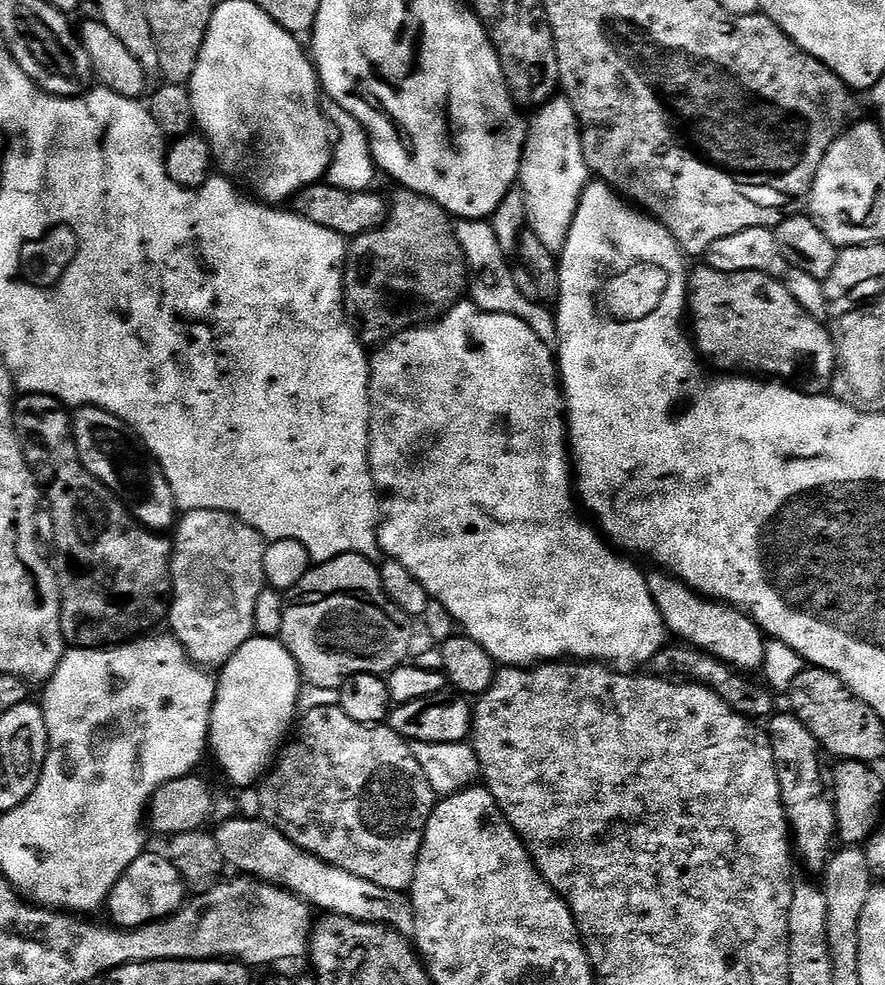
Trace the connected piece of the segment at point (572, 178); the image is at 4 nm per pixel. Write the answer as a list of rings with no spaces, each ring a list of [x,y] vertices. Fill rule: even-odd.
[[[567,98],[549,100],[533,116],[536,117],[527,125],[528,145],[524,147],[518,184],[524,191],[527,227],[542,238],[551,252],[559,253],[568,242],[576,212],[590,183],[584,138],[574,106],[570,106]]]

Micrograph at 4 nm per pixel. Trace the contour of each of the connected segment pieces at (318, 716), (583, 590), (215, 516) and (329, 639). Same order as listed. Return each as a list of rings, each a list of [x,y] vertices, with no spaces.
[[[339,706],[309,708],[303,713],[303,716],[294,735],[287,741],[283,751],[279,753],[270,774],[265,776],[259,785],[259,815],[269,824],[273,824],[282,834],[286,834],[286,838],[290,838],[290,842],[294,842],[294,846],[298,846],[303,852],[309,852],[312,856],[317,856],[322,862],[338,866],[350,874],[358,874],[358,878],[366,878],[366,882],[374,882],[374,886],[382,886],[391,892],[404,892],[411,889],[416,873],[416,863],[420,857],[420,847],[424,841],[424,831],[432,809],[438,803],[438,797],[433,792],[430,782],[426,782],[426,774],[422,774],[422,766],[418,766],[418,758],[414,758],[411,743],[399,736],[393,728],[359,724],[346,718],[346,714]]]
[[[461,302],[455,304],[449,312],[445,312],[439,320],[422,324],[418,328],[408,328],[404,332],[385,340],[371,353],[370,356],[370,375],[368,378],[368,400],[372,403],[372,417],[368,423],[368,461],[372,467],[372,480],[376,484],[376,491],[382,497],[382,519],[378,529],[380,537],[380,551],[389,560],[397,560],[423,586],[429,597],[433,601],[436,600],[441,609],[449,612],[453,621],[462,627],[463,635],[470,637],[474,642],[478,642],[478,646],[482,646],[482,650],[486,650],[496,659],[497,665],[511,666],[513,668],[526,668],[529,666],[539,665],[541,662],[564,662],[571,658],[576,662],[599,662],[607,664],[609,668],[615,668],[617,672],[635,673],[643,666],[651,665],[655,656],[660,649],[665,647],[666,629],[664,627],[664,619],[660,616],[658,606],[654,602],[654,598],[650,594],[650,586],[648,585],[648,577],[642,571],[639,572],[634,565],[631,564],[627,555],[621,554],[613,545],[609,544],[607,539],[591,523],[587,524],[582,517],[576,513],[576,504],[578,508],[578,496],[574,491],[574,464],[570,459],[570,432],[566,427],[564,429],[564,400],[566,404],[566,396],[562,391],[562,373],[558,367],[557,357],[552,356],[553,349],[546,342],[542,342],[542,338],[538,338],[538,334],[534,334],[534,330],[525,320],[520,320],[517,316],[510,314],[498,314],[497,312],[482,312],[475,304],[471,302]]]
[[[194,510],[179,517],[174,529],[172,599],[166,624],[193,664],[219,669],[252,639],[255,606],[266,588],[265,547],[258,530],[228,512]]]
[[[342,554],[333,560],[327,560],[325,564],[316,564],[308,569],[308,573],[298,582],[295,588],[291,589],[290,595],[284,601],[284,613],[282,614],[282,628],[279,634],[280,643],[290,650],[294,662],[300,667],[300,675],[311,687],[314,688],[335,688],[339,690],[351,676],[358,674],[387,674],[400,667],[409,659],[408,651],[412,648],[412,624],[410,617],[402,611],[388,596],[383,588],[381,569],[373,561],[358,554]]]

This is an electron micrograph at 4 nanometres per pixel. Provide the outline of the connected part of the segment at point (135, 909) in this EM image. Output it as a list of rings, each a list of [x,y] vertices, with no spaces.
[[[145,850],[138,858],[134,858],[134,862],[130,862],[122,878],[118,878],[114,890],[108,896],[106,912],[112,915],[111,923],[115,927],[125,930],[137,928],[166,918],[184,907],[186,903],[184,892],[186,893],[186,885],[182,874],[178,874],[178,870],[167,855],[160,853],[159,856],[152,850]]]

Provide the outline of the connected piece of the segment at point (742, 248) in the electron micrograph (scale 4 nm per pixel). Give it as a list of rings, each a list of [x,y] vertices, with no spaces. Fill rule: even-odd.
[[[747,228],[738,230],[738,234],[730,234],[730,238],[718,238],[714,246],[710,246],[706,253],[707,267],[723,272],[764,272],[767,276],[773,276],[775,280],[781,280],[794,294],[798,301],[811,316],[817,320],[827,321],[830,305],[824,285],[821,280],[806,274],[806,270],[796,268],[788,261],[788,256],[782,250],[775,231],[770,228]]]

